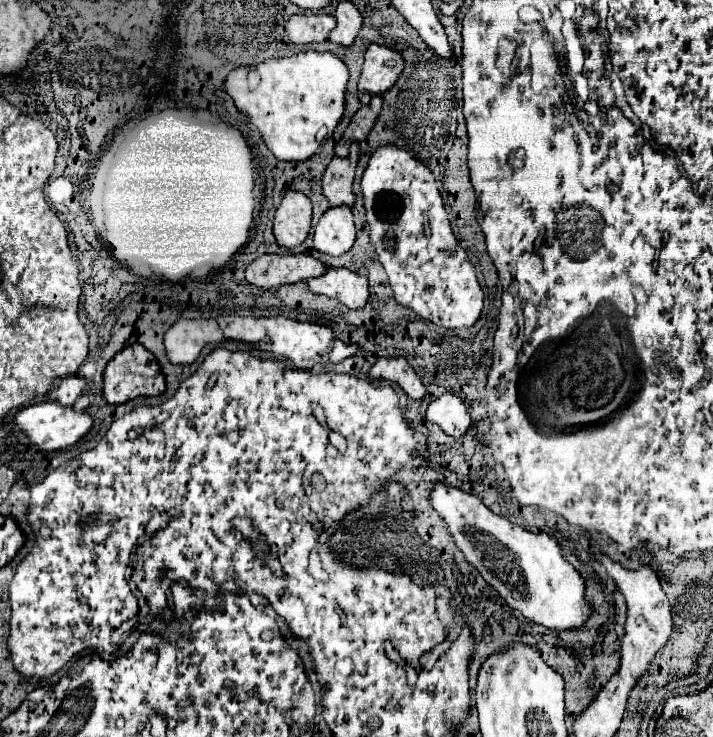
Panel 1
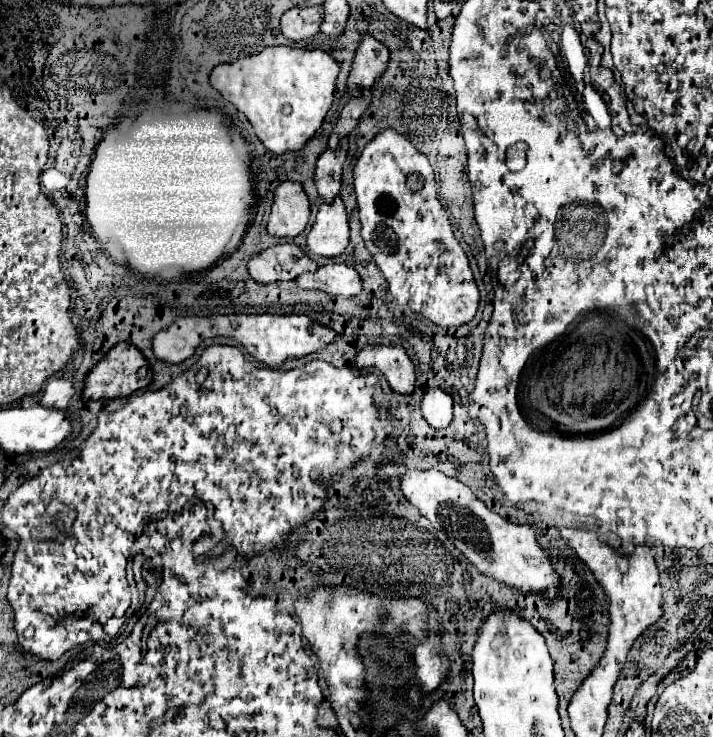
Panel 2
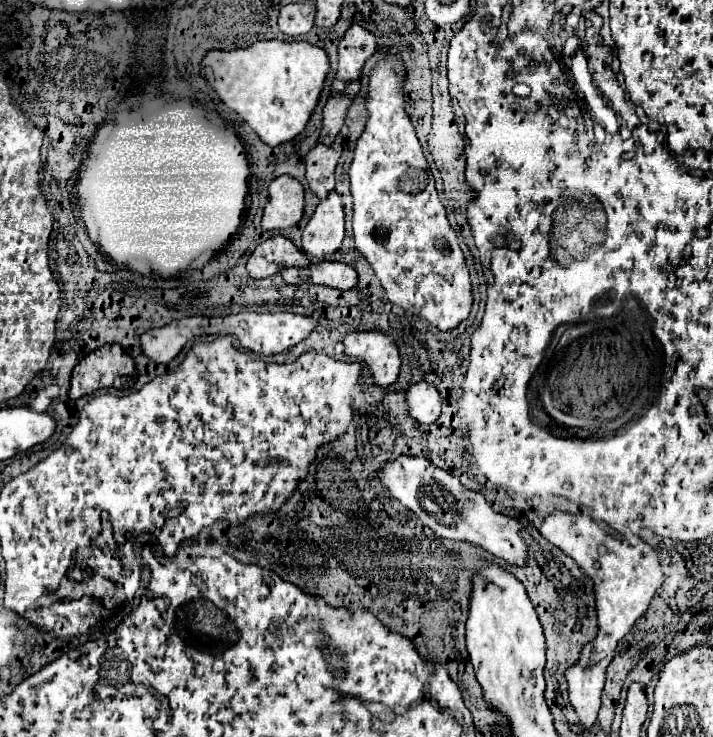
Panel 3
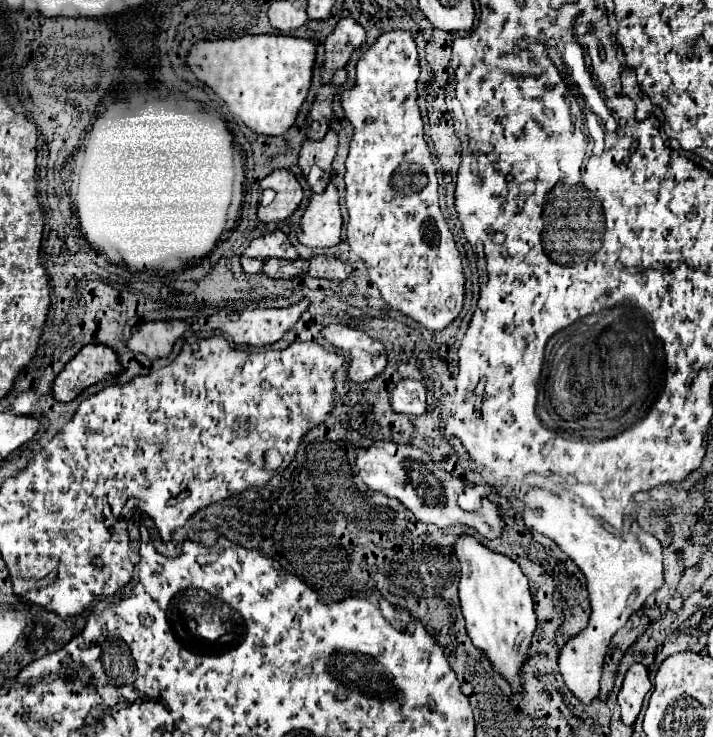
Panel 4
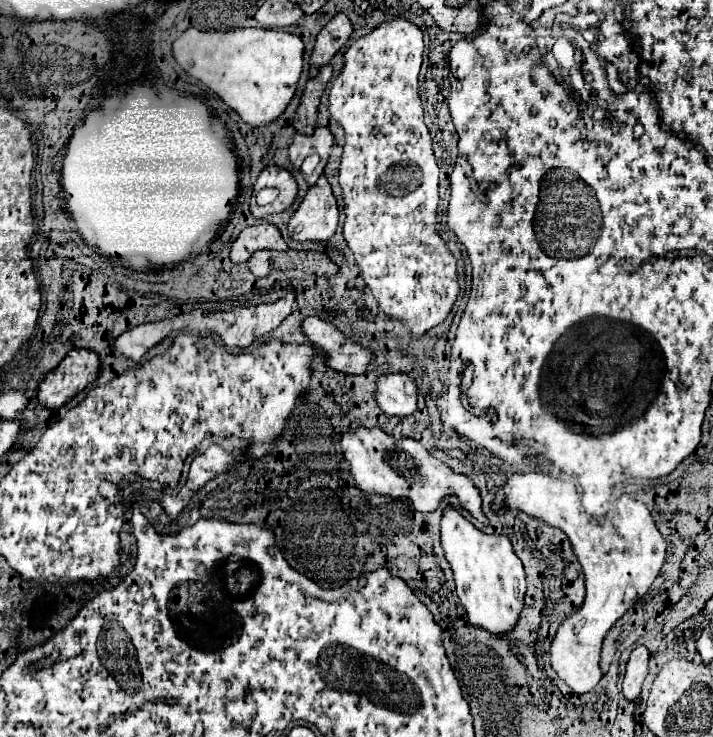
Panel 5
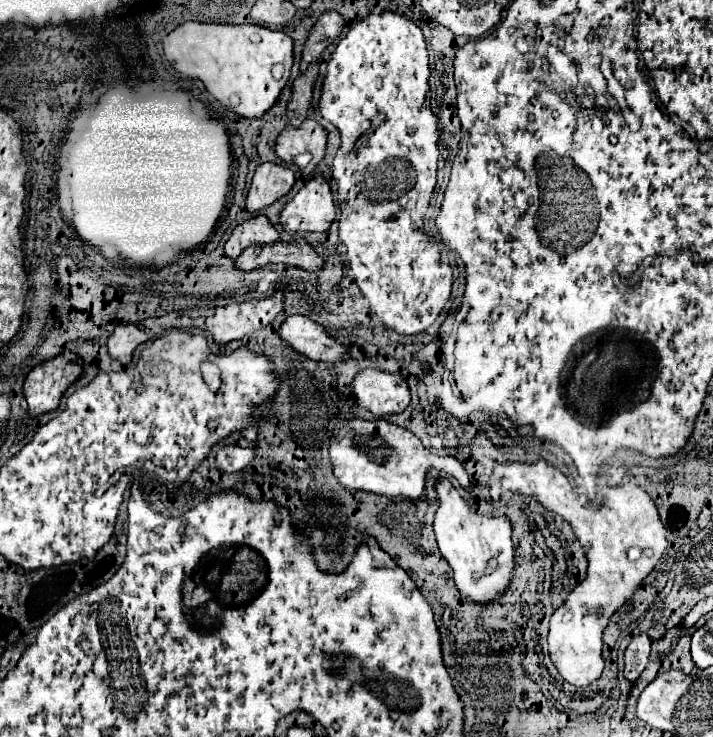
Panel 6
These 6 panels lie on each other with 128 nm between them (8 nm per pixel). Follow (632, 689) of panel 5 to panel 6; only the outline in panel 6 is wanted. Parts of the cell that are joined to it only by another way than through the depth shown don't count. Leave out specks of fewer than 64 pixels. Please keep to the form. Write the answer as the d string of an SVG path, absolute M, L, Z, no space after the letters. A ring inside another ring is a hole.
M638 634L632 642L630 642L630 646L628 646L628 650L626 650L626 656L624 656L624 678L628 680L628 682L636 682L638 678L640 678L640 674L642 674L642 670L646 668L646 662L648 662L648 656L650 656L650 644L652 644L652 640L646 636L646 634Z

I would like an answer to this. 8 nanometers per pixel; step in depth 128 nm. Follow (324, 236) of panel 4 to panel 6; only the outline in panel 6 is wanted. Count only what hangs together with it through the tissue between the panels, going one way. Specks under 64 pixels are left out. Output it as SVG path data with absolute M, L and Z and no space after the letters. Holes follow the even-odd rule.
M316 174L284 206L280 224L286 232L326 232L334 222L336 208L328 182Z

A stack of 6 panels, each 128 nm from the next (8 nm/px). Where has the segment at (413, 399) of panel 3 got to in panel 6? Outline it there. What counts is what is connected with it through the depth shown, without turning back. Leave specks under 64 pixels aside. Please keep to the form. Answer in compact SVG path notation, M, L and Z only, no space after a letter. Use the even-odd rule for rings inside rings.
M362 370L354 378L352 388L358 404L378 418L386 414L400 414L410 404L410 390L400 374Z

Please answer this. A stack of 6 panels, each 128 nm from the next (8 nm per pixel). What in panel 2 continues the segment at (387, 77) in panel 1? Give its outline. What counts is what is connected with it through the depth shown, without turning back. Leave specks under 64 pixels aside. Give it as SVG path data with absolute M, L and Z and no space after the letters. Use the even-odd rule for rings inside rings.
M362 36L352 64L352 72L348 76L348 88L372 88L374 82L388 68L388 60L390 52L382 42L374 40L372 36Z

